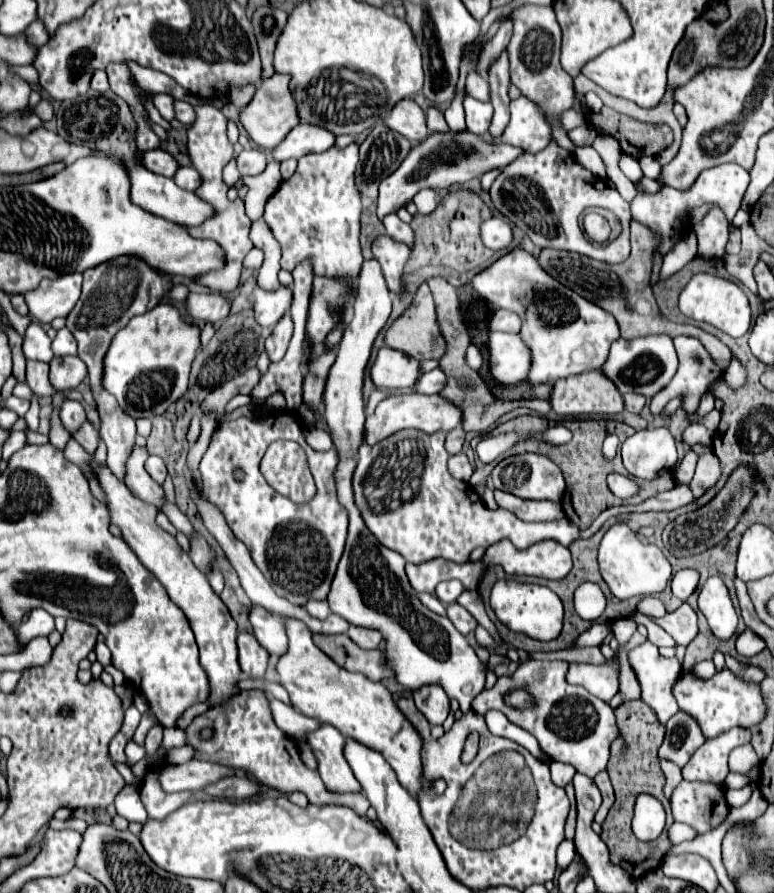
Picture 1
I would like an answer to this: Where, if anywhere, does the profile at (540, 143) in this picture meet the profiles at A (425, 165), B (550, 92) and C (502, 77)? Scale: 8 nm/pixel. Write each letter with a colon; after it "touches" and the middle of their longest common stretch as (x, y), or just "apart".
A: touches (511, 144)
B: touches (540, 112)
C: touches (508, 121)

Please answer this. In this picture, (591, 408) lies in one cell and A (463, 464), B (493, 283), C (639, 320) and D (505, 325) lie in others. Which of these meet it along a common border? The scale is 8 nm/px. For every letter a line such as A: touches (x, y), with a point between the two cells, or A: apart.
A: apart
B: touches (575, 374)
C: apart
D: apart

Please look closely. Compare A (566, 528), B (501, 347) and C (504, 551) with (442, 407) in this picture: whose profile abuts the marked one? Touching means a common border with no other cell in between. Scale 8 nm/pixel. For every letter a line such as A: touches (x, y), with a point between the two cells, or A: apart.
A: touches (403, 430)
B: apart
C: apart

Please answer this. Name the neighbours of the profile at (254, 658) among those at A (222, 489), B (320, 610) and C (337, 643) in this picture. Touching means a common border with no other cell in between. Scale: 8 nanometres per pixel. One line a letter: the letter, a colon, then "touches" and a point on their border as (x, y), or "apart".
A: apart
B: apart
C: apart

